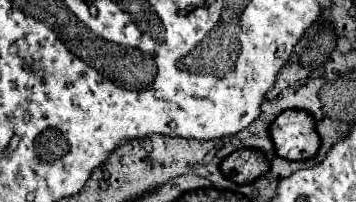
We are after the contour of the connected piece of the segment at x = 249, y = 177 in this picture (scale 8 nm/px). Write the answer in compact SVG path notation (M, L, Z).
M236 150L220 162L222 174L236 184L250 184L270 170L270 162L258 150Z

